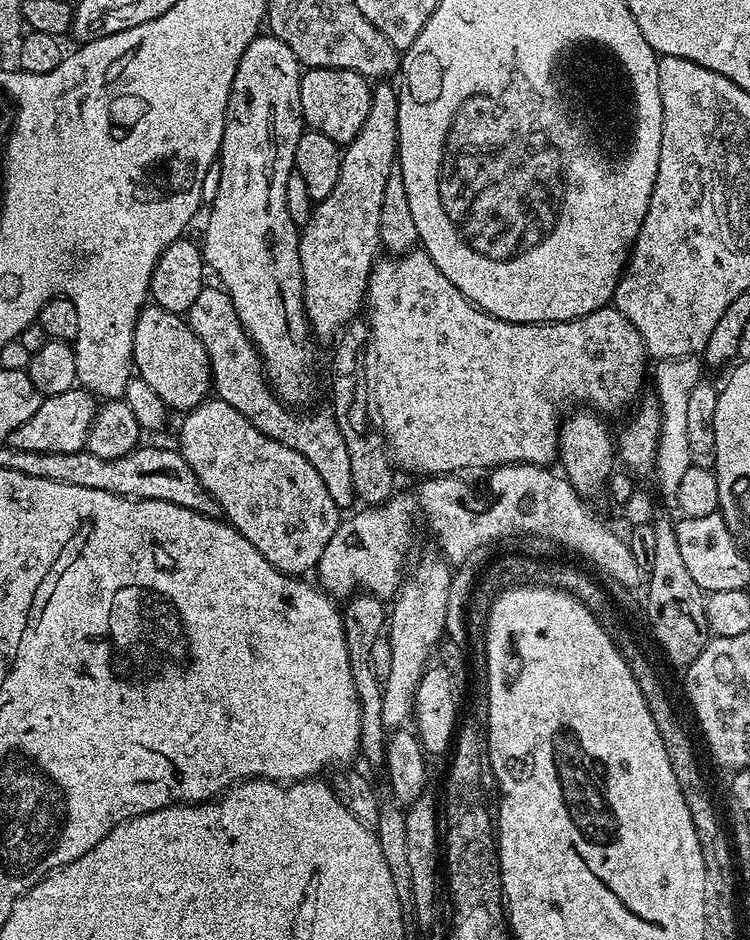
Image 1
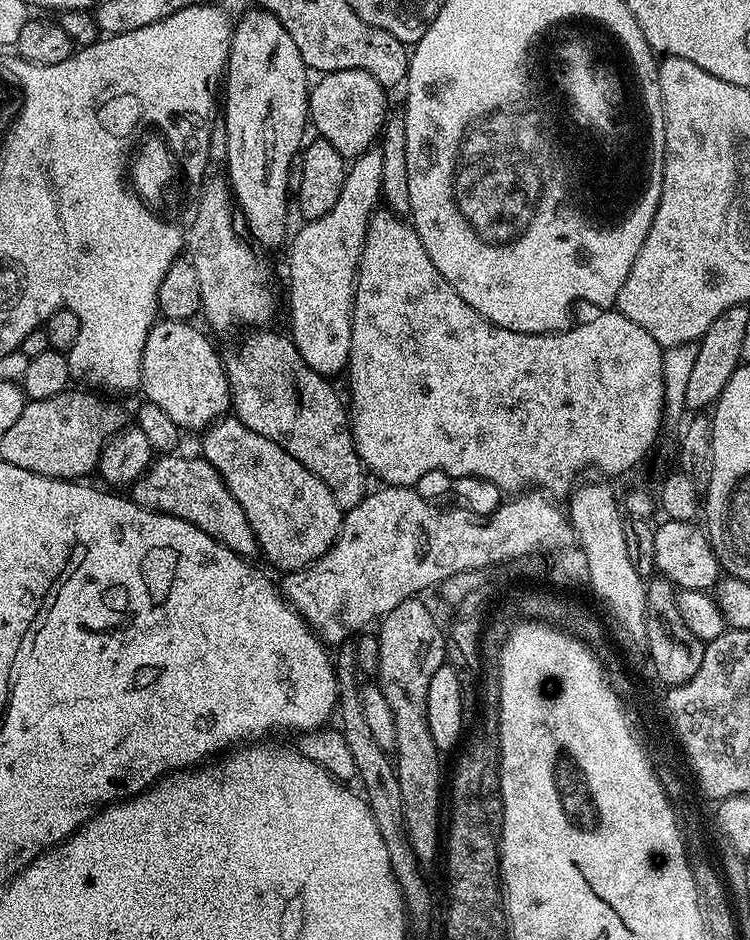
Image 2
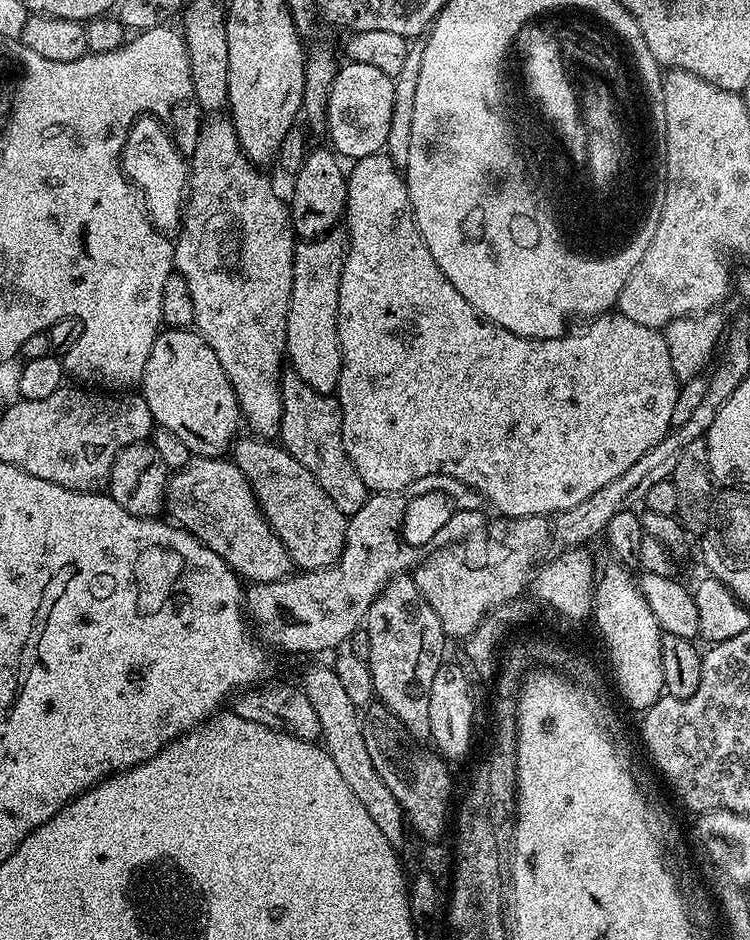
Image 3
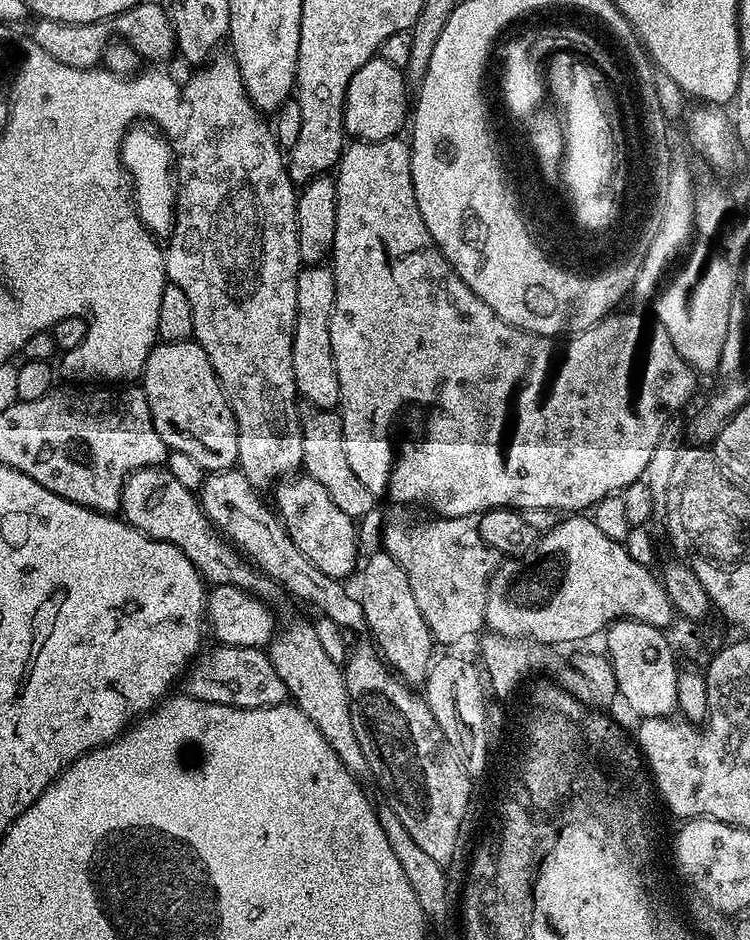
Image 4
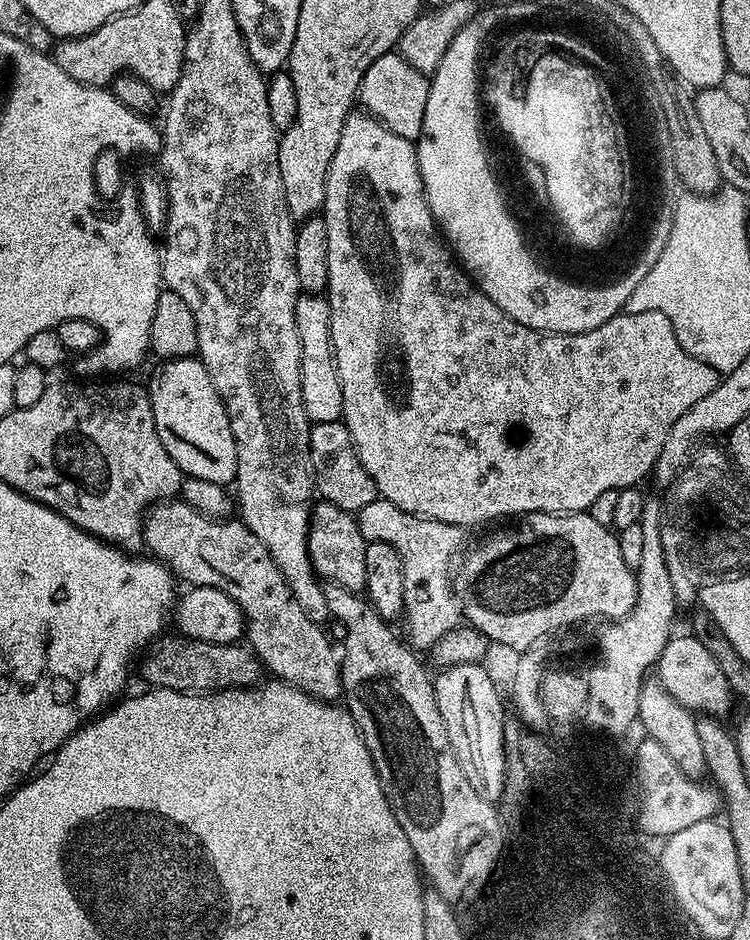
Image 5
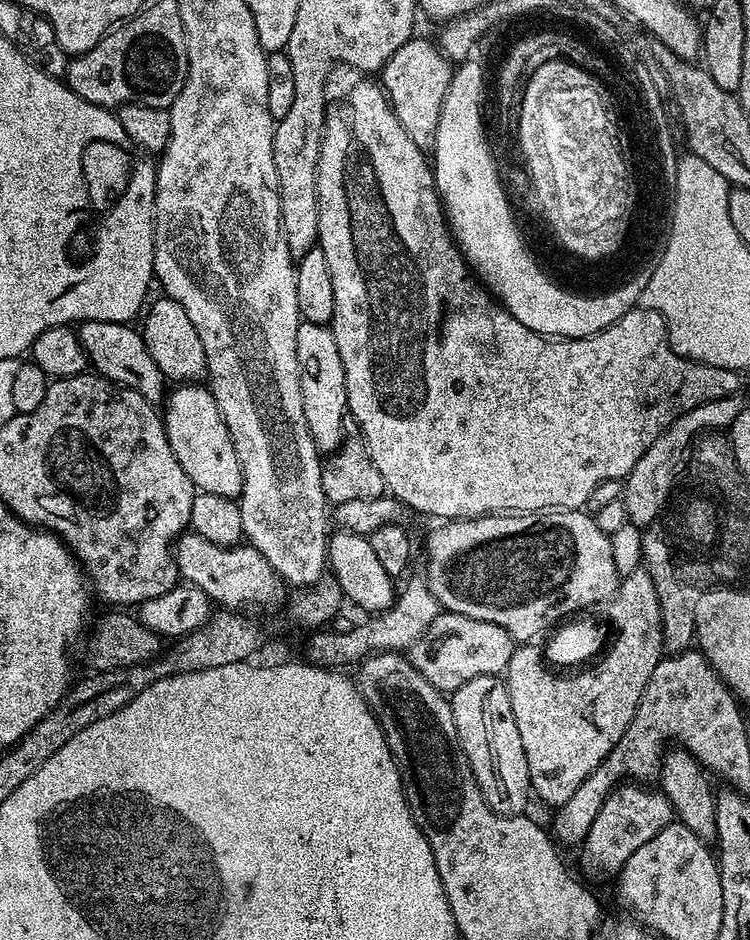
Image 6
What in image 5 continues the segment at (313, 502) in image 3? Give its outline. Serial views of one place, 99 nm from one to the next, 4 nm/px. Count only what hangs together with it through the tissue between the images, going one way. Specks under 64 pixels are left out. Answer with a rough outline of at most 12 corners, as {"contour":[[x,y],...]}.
{"contour":[[313,507],[308,553],[321,577],[366,586],[367,545],[353,513]]}

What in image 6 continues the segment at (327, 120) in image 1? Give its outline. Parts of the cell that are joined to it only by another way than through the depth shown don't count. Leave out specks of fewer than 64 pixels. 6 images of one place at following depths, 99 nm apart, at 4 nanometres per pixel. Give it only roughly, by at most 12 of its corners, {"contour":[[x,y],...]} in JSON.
{"contour":[[407,40],[378,80],[402,130],[431,149],[454,68]]}

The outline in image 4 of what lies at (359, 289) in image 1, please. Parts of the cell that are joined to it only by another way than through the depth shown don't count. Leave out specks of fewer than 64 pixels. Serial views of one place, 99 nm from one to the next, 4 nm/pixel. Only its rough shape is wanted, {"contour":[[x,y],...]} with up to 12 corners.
{"contour":[[301,267],[292,357],[299,399],[340,403],[331,267]]}

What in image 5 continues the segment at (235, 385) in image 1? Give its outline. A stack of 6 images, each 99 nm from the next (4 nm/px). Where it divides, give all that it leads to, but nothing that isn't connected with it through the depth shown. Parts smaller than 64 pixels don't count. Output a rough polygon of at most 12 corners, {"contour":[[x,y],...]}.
{"contour":[[343,419],[308,433],[321,501],[355,514],[377,500]]}

